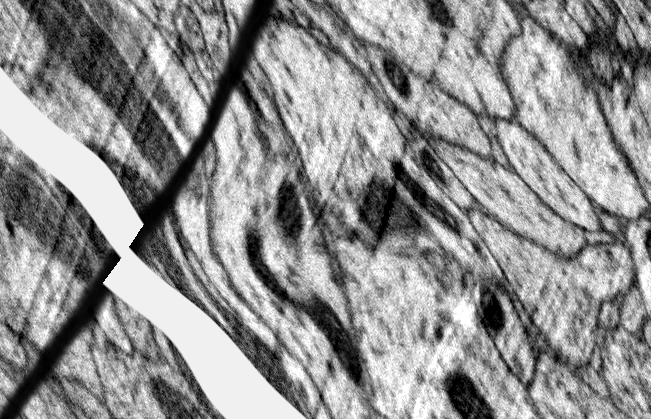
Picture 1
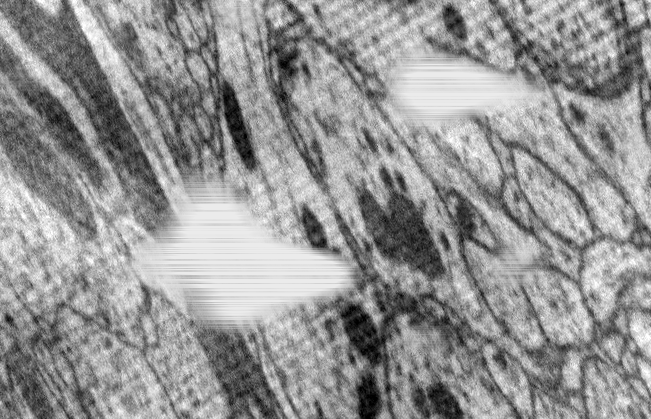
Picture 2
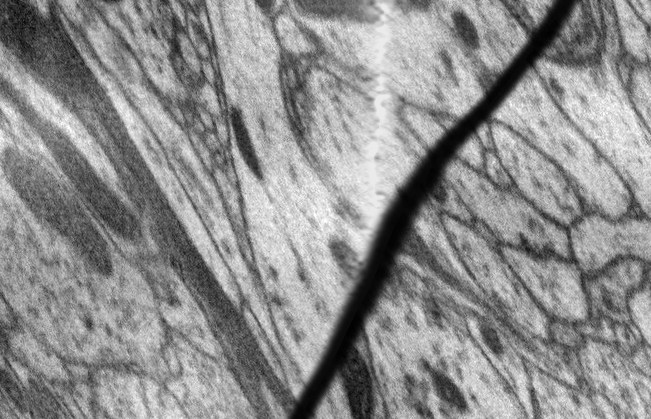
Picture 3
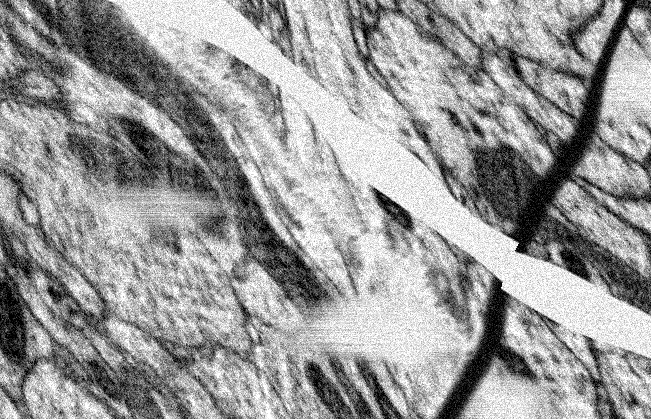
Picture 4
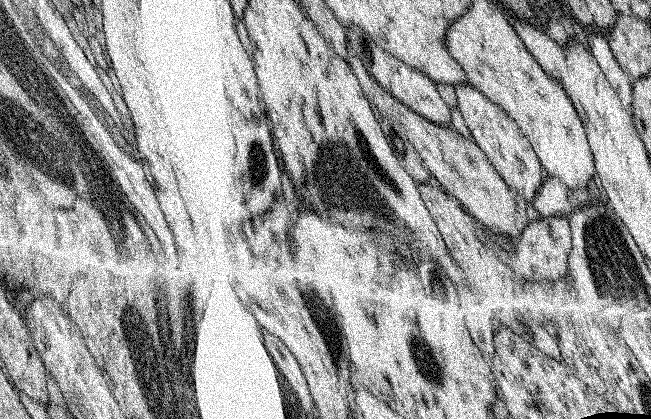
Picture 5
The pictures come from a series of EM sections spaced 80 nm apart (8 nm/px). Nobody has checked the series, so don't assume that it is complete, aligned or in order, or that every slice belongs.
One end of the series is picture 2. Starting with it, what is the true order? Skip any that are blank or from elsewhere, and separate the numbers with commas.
2, 3, 4, 5, 1

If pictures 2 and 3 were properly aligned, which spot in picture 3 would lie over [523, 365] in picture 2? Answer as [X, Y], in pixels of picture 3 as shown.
[523, 350]

